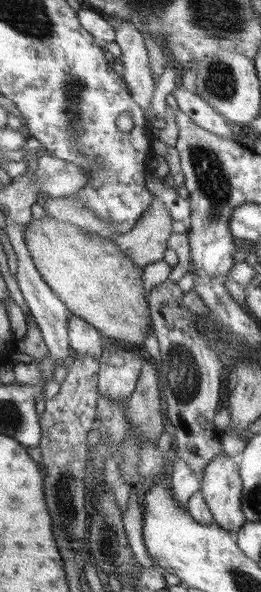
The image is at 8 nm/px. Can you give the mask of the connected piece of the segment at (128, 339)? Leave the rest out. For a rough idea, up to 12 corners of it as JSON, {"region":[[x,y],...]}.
{"region":[[51,215],[24,237],[39,274],[104,338],[143,344],[143,268]]}

